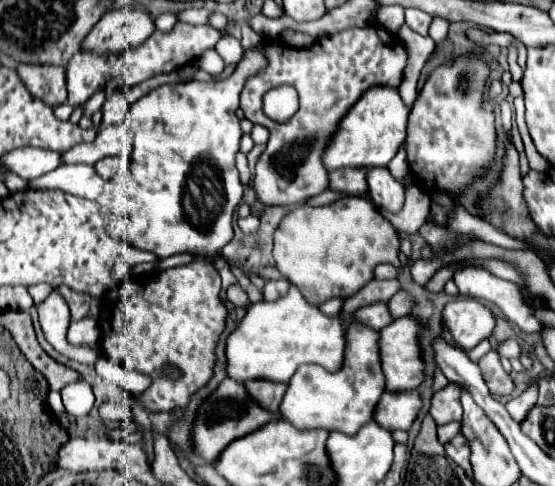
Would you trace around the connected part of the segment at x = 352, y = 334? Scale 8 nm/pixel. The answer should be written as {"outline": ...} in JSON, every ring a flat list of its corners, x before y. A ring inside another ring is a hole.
{"outline":[[353,323,347,329,347,347,343,367,335,373,329,373,321,367,301,365,281,403,281,415,287,421,293,421,297,429,327,429,343,431,347,435,357,433,365,423,373,419,375,407,385,391,385,375,379,359,379,333]]}

